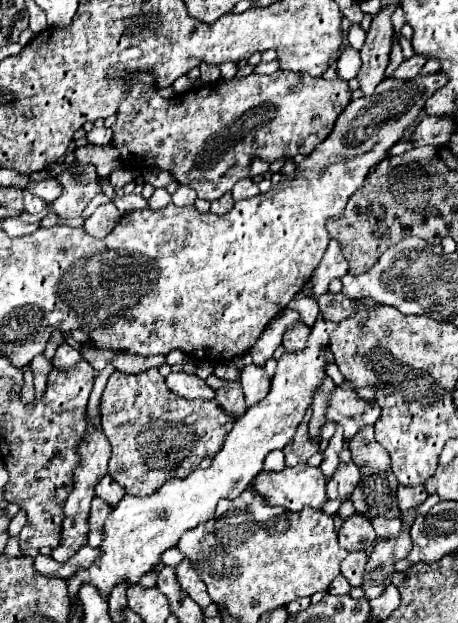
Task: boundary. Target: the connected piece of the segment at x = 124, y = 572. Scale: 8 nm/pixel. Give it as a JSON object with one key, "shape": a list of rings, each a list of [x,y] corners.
{"shape":[[[318,316],[316,324],[312,326],[308,346],[300,352],[280,356],[268,396],[260,400],[256,406],[248,408],[246,414],[234,424],[232,432],[224,440],[222,450],[212,458],[212,464],[206,470],[196,468],[186,478],[172,478],[150,496],[138,498],[126,494],[118,502],[118,506],[112,508],[112,514],[102,526],[102,558],[96,564],[92,564],[90,570],[80,570],[68,582],[68,592],[72,600],[78,602],[76,594],[80,584],[96,586],[104,598],[108,598],[112,586],[118,582],[136,584],[142,574],[146,574],[160,562],[160,554],[164,550],[176,546],[176,542],[186,530],[202,524],[204,520],[210,520],[218,500],[236,498],[250,486],[254,476],[262,470],[262,462],[268,456],[268,452],[284,448],[284,444],[294,436],[296,426],[300,424],[312,400],[312,392],[326,376],[326,360],[322,358],[320,348],[328,346],[328,336],[334,328],[336,322],[326,322],[322,320],[322,316]]]}

